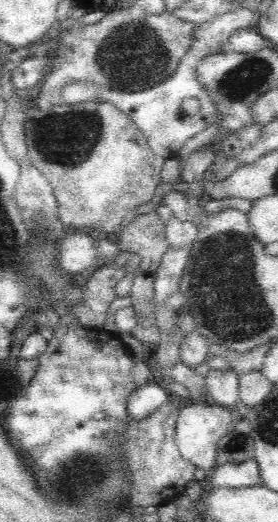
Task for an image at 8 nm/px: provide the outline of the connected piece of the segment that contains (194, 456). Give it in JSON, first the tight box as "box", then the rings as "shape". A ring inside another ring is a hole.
{"box":[174,402,234,469],"shape":[[[202,402],[185,406],[176,417],[174,440],[181,457],[201,469],[213,469],[216,463],[219,440],[230,430],[234,423],[226,407],[217,404],[206,405]]]}

